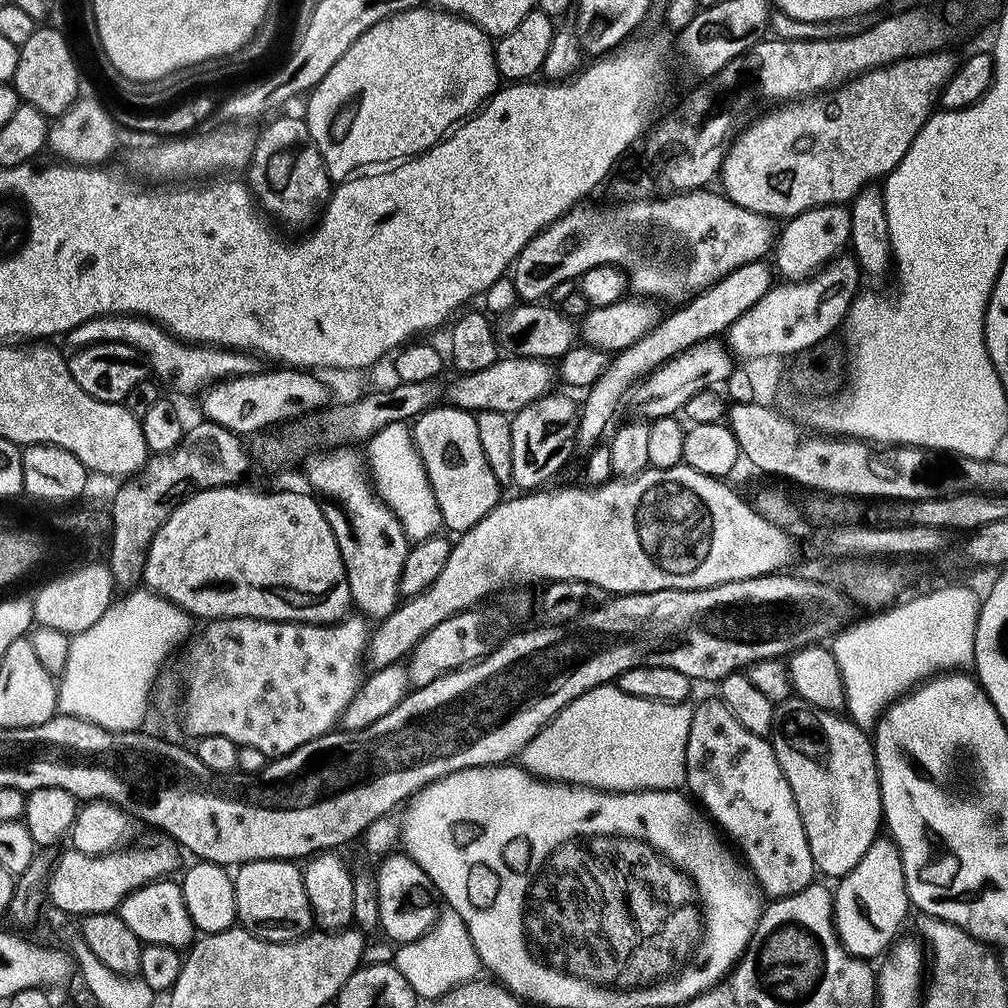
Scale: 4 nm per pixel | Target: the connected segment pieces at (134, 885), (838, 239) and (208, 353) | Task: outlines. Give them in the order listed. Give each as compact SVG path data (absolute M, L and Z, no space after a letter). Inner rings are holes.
M160 834L152 836L137 852L105 852L103 856L87 856L75 850L67 850L55 857L48 874L46 896L50 904L68 912L72 918L116 912L120 901L147 884L165 879L176 868L175 840Z
M843 204L814 206L810 210L802 210L802 214L787 217L783 224L774 241L774 268L779 275L780 272L784 275L781 277L785 281L805 280L815 276L849 247L852 238L850 211Z
M99 316L98 318L90 318L86 322L82 322L78 326L74 326L70 331L63 333L63 347L68 350L78 348L89 348L95 344L119 344L127 346L129 349L137 348L142 355L148 359L148 364L152 367L152 372L164 384L173 384L180 392L192 392L203 389L205 386L216 383L217 380L226 380L229 376L247 376L253 371L253 357L251 355L229 350L219 346L193 346L185 341L178 340L174 336L168 335L159 324L152 323L151 320L143 316Z

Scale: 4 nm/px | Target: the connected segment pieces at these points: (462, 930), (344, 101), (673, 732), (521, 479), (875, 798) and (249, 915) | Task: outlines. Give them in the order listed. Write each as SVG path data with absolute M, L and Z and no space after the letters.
M444 910L437 915L436 925L432 927L422 938L418 938L409 944L399 945L395 949L394 963L396 969L406 978L417 997L426 998L431 1002L440 999L451 988L457 988L481 971L482 965L478 954L474 950L474 942L458 914L451 910Z
M421 6L411 8L405 12L394 14L374 26L370 26L370 30L366 30L366 34L362 34L356 39L354 46L350 46L350 50L346 50L346 54L342 54L342 58L338 58L338 62L334 62L334 66L330 66L326 78L322 78L322 82L318 82L316 87L312 89L307 97L307 100L309 100L308 113L306 113L310 138L316 143L316 149L320 152L322 162L328 171L329 180L343 182L349 179L357 170L363 169L360 168L363 164L388 166L393 162L403 162L413 156L418 156L420 153L425 152L427 148L433 148L439 140L444 139L449 129L473 115L485 100L490 99L498 91L501 84L502 77L498 69L496 69L494 44L486 32L473 24L471 20L441 11L437 7Z
M615 683L603 684L597 688L591 688L586 694L582 694L574 702L570 702L533 740L527 744L520 753L519 763L532 773L533 776L549 782L563 782L565 784L579 784L585 788L599 788L605 792L645 792L646 790L680 790L685 787L684 759L686 758L686 738L690 734L690 718L692 708L687 703L667 704L661 700L647 700L638 698L634 694L626 694Z
M552 392L544 395L540 399L532 401L530 404L513 413L509 421L509 446L511 452L511 462L508 465L513 482L521 491L529 492L541 489L554 474L564 464L562 455L557 454L570 439L575 439L578 432L578 415L576 416L576 406L564 396L556 396Z
M789 698L783 704L775 705L770 739L786 774L786 782L790 782L817 869L833 878L846 875L862 862L862 854L870 850L882 832L884 807L880 797L880 772L876 769L876 753L869 733L847 715L818 709L799 698Z
M259 860L249 864L241 864L235 869L234 898L236 899L236 919L239 927L252 932L259 940L270 942L286 942L296 940L299 936L306 936L313 931L314 921L312 907L306 898L303 871L291 860Z

